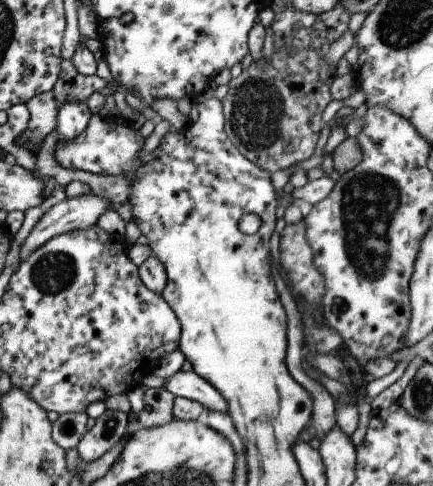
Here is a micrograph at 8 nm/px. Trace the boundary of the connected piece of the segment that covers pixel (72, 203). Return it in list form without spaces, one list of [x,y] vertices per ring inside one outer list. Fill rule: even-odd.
[[[93,193],[64,198],[48,208],[30,229],[19,246],[18,262],[56,235],[92,227],[106,211],[110,211],[109,202]]]

